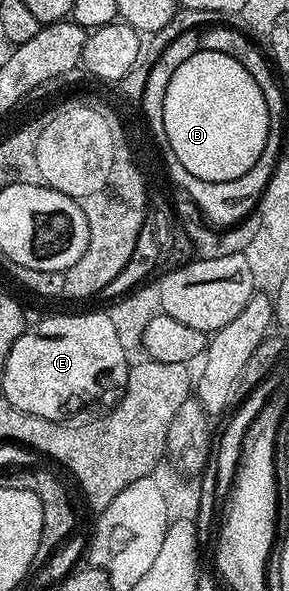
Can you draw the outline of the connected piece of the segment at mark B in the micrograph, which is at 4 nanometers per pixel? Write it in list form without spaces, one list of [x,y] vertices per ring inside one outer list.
[[[196,50],[179,69],[175,69],[174,76],[167,85],[167,94],[169,103],[165,103],[165,127],[169,127],[169,139],[173,139],[173,147],[177,147],[177,155],[181,155],[181,163],[185,163],[189,171],[197,171],[197,175],[205,175],[205,179],[233,179],[233,175],[241,175],[241,171],[245,171],[245,167],[249,167],[249,163],[257,159],[257,151],[261,151],[261,143],[265,143],[265,115],[269,112],[269,106],[263,89],[255,85],[255,77],[251,77],[251,73],[247,73],[247,69],[239,65],[239,61],[235,61],[235,57],[231,57],[229,52]]]

